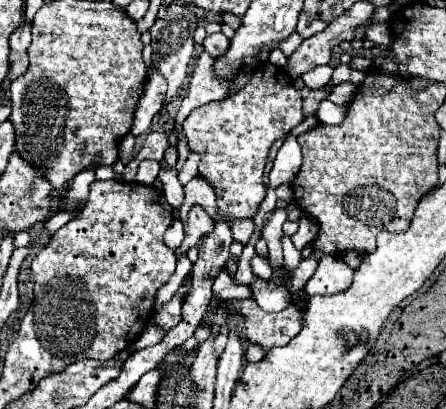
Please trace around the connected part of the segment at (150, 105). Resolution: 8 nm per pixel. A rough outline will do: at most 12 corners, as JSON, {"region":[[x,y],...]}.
{"region":[[157,74],[149,76],[147,88],[135,110],[133,136],[149,128],[161,110],[167,82]]}

